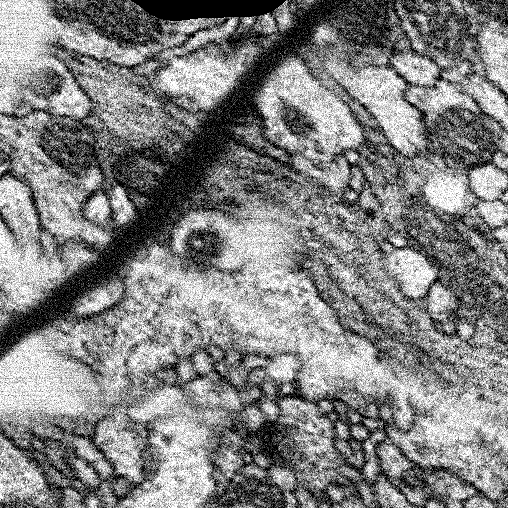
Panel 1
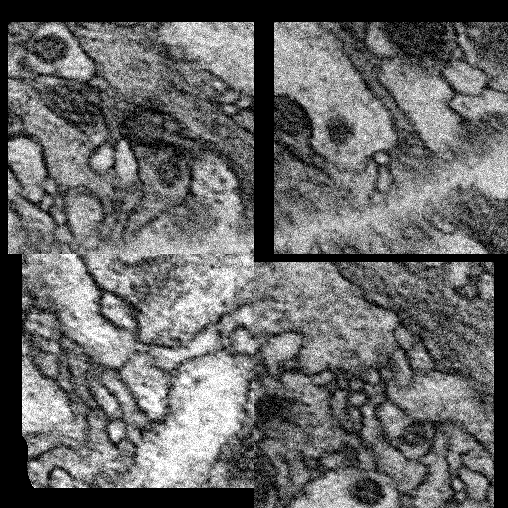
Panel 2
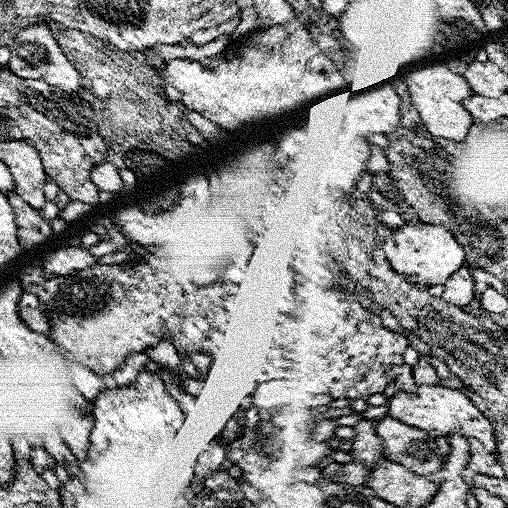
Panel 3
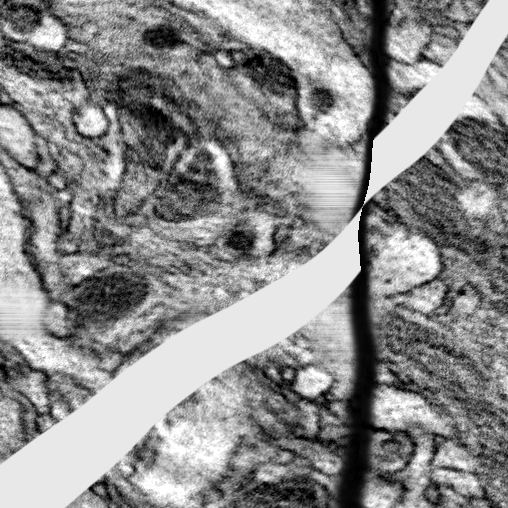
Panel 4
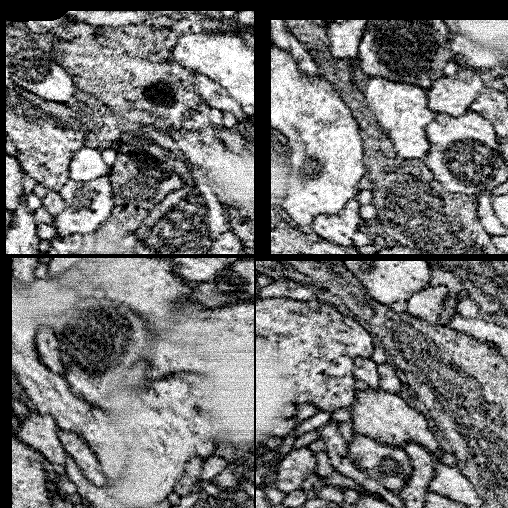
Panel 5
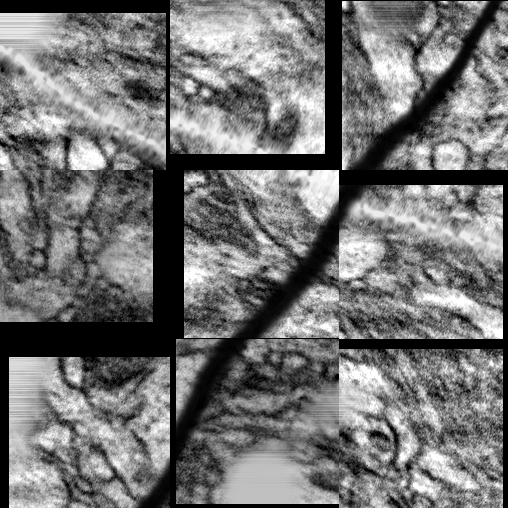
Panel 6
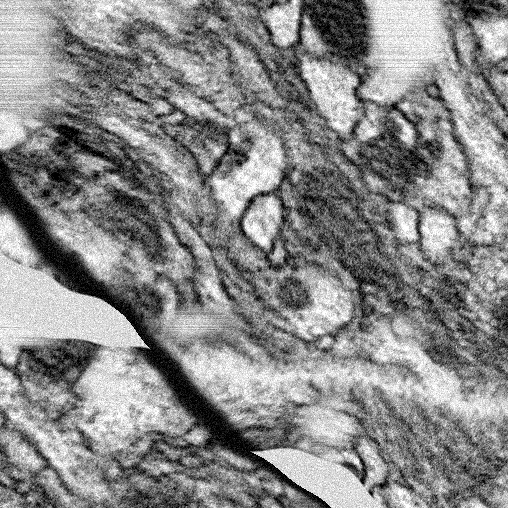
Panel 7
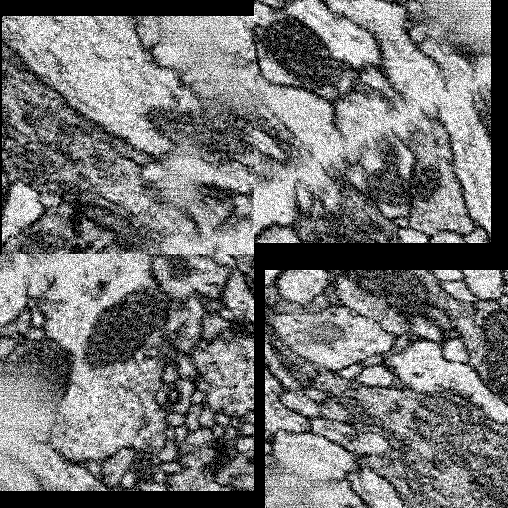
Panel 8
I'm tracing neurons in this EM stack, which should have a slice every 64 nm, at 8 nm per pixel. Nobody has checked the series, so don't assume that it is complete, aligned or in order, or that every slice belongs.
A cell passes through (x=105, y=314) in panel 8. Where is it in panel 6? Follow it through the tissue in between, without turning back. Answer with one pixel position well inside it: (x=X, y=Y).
(x=180, y=389)

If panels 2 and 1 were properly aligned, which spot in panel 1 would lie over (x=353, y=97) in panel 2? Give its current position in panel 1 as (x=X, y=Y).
(x=303, y=89)

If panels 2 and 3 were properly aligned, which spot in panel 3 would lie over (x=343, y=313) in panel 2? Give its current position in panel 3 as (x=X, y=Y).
(x=359, y=344)

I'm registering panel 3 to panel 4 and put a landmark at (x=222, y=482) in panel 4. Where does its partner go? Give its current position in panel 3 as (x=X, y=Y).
(x=186, y=485)

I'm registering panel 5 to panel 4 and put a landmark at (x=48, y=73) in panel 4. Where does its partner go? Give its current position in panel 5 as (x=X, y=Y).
(x=55, y=123)

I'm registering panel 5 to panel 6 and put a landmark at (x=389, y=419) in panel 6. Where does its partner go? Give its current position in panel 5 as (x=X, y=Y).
(x=406, y=445)

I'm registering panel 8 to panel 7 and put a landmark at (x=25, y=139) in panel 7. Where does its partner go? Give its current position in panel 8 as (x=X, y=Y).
(x=42, y=218)

